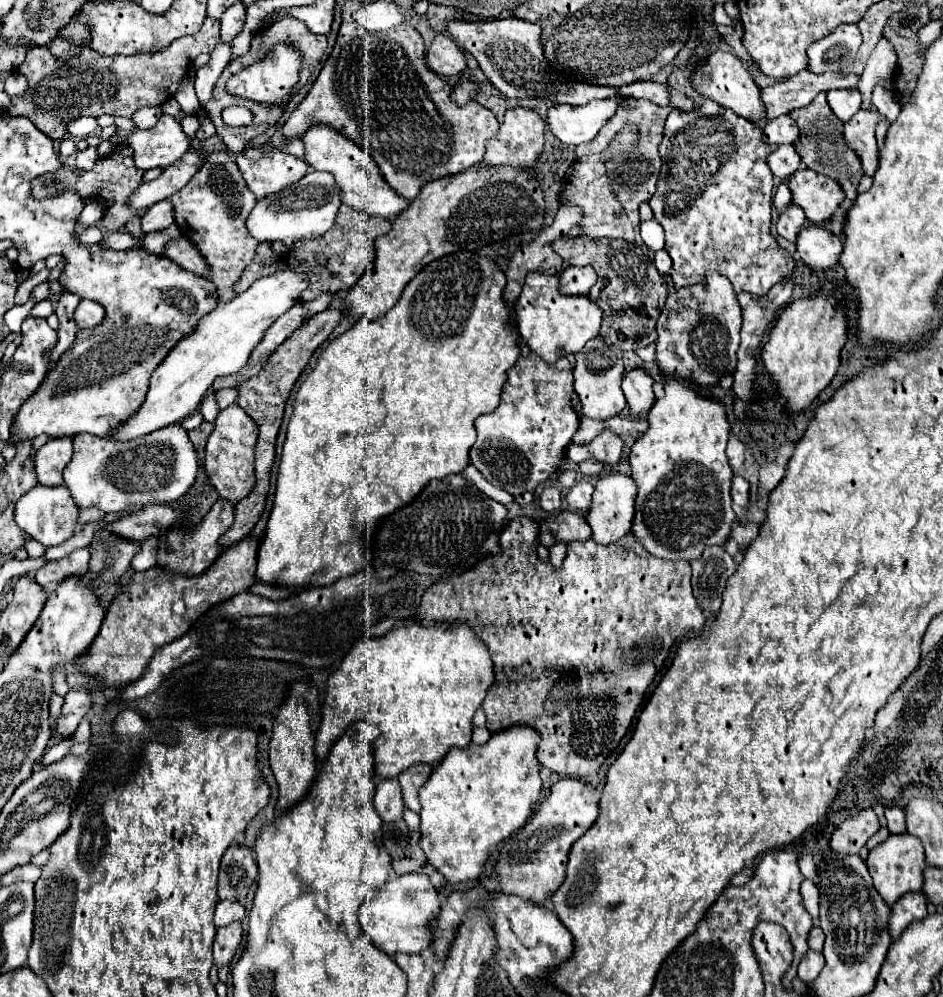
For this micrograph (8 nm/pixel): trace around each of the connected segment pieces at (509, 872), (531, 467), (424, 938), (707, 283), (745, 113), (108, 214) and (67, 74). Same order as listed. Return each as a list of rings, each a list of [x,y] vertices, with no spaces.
[[[578,778],[558,780],[530,822],[504,842],[502,852],[494,862],[498,890],[502,894],[516,894],[524,900],[544,906],[566,878],[568,852],[572,844],[598,818],[598,802],[600,796],[592,784]]]
[[[536,352],[520,356],[508,370],[498,408],[476,418],[478,440],[470,448],[470,462],[492,486],[512,496],[534,492],[560,468],[566,448],[580,428],[572,396],[574,364],[568,358],[546,362]]]
[[[424,872],[390,878],[374,900],[366,900],[360,908],[360,922],[372,942],[388,956],[396,952],[420,954],[432,944],[432,926],[440,914],[440,900],[434,884]]]
[[[706,272],[702,282],[684,286],[668,296],[658,318],[658,366],[666,374],[694,380],[700,386],[714,386],[736,368],[740,328],[742,308],[730,280],[718,272]]]
[[[718,48],[708,56],[708,62],[698,68],[696,76],[694,76],[694,86],[698,88],[698,92],[702,92],[704,96],[708,96],[710,100],[716,100],[720,106],[734,110],[738,116],[750,120],[750,122],[760,122],[766,124],[766,106],[762,104],[760,98],[760,88],[756,86],[756,82],[752,80],[750,72],[744,68],[744,64],[738,60],[738,56],[734,56],[732,52]]]
[[[116,144],[114,150],[108,156],[98,158],[96,164],[94,164],[94,168],[88,170],[88,172],[82,172],[82,170],[78,170],[74,166],[68,166],[68,164],[62,166],[56,172],[56,178],[60,178],[57,194],[70,190],[70,192],[76,192],[78,196],[82,196],[82,200],[88,200],[88,198],[94,198],[94,196],[102,198],[104,204],[106,204],[106,212],[104,212],[104,218],[100,220],[100,228],[114,232],[120,226],[124,226],[124,220],[128,220],[128,208],[130,208],[128,200],[134,194],[134,190],[142,184],[142,176],[144,176],[144,170],[140,170],[140,168],[134,166],[132,148]]]
[[[210,18],[204,20],[204,26],[198,34],[184,36],[166,50],[138,52],[132,56],[102,56],[84,44],[90,40],[90,36],[89,28],[79,21],[71,21],[56,33],[55,37],[65,37],[78,47],[78,54],[70,60],[54,58],[46,46],[32,48],[26,54],[24,64],[18,68],[18,72],[28,78],[28,90],[22,96],[12,96],[8,112],[12,116],[28,118],[52,140],[66,138],[68,122],[82,116],[98,118],[102,114],[118,114],[132,118],[132,114],[144,106],[156,106],[170,100],[196,56],[212,52],[220,42],[218,22]]]

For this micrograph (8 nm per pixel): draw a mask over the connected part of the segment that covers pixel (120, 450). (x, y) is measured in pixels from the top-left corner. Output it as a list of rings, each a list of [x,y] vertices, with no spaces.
[[[180,424],[160,428],[142,440],[132,442],[110,444],[106,438],[96,438],[88,433],[76,434],[72,440],[74,456],[64,470],[64,484],[72,492],[78,508],[96,506],[104,514],[124,512],[130,506],[144,508],[148,504],[170,504],[188,492],[200,466],[196,448]]]

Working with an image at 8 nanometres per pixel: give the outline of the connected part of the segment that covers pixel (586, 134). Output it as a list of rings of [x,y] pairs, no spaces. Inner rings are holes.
[[[622,96],[594,100],[586,106],[556,104],[550,108],[546,124],[560,142],[578,146],[596,138],[598,130],[610,120],[610,116],[614,116],[620,102]]]

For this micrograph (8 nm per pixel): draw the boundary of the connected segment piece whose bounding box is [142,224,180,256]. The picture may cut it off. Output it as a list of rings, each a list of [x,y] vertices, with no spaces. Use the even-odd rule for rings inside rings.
[[[172,224],[172,226],[168,226],[168,228],[160,230],[160,232],[144,234],[144,238],[142,238],[142,248],[148,250],[150,254],[164,256],[166,246],[168,246],[172,240],[176,240],[176,238],[180,238],[180,228],[178,228],[176,224]]]

